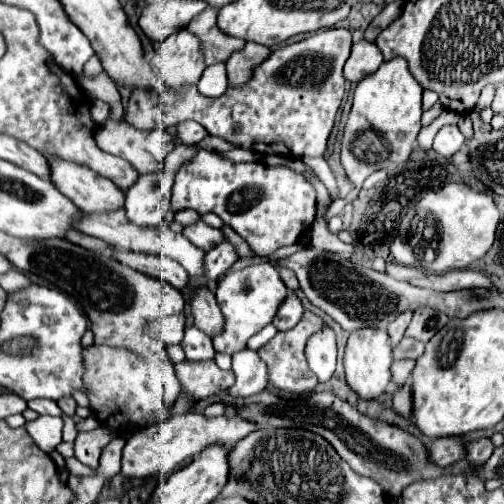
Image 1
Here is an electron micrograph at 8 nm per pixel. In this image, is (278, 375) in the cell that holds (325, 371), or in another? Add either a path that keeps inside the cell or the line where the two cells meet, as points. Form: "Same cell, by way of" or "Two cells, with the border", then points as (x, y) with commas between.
Two cells, with the border (318, 383), (318, 378), (309, 368), (306, 349), (307, 342), (309, 342), (311, 336), (314, 336), (317, 332), (322, 332), (326, 325)

